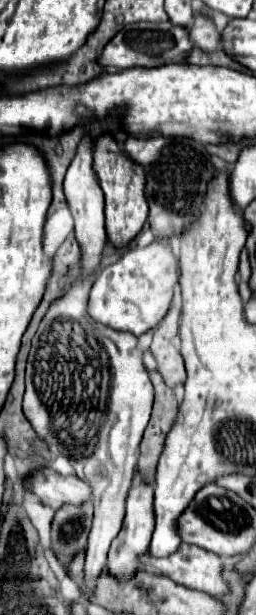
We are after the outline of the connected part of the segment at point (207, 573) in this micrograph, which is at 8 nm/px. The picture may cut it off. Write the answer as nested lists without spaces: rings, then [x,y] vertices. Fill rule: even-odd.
[[[183,544],[167,558],[155,558],[145,552],[139,556],[139,562],[141,566],[155,568],[155,572],[169,576],[177,584],[209,596],[221,596],[227,592],[227,586],[221,580],[221,558],[199,546]]]

